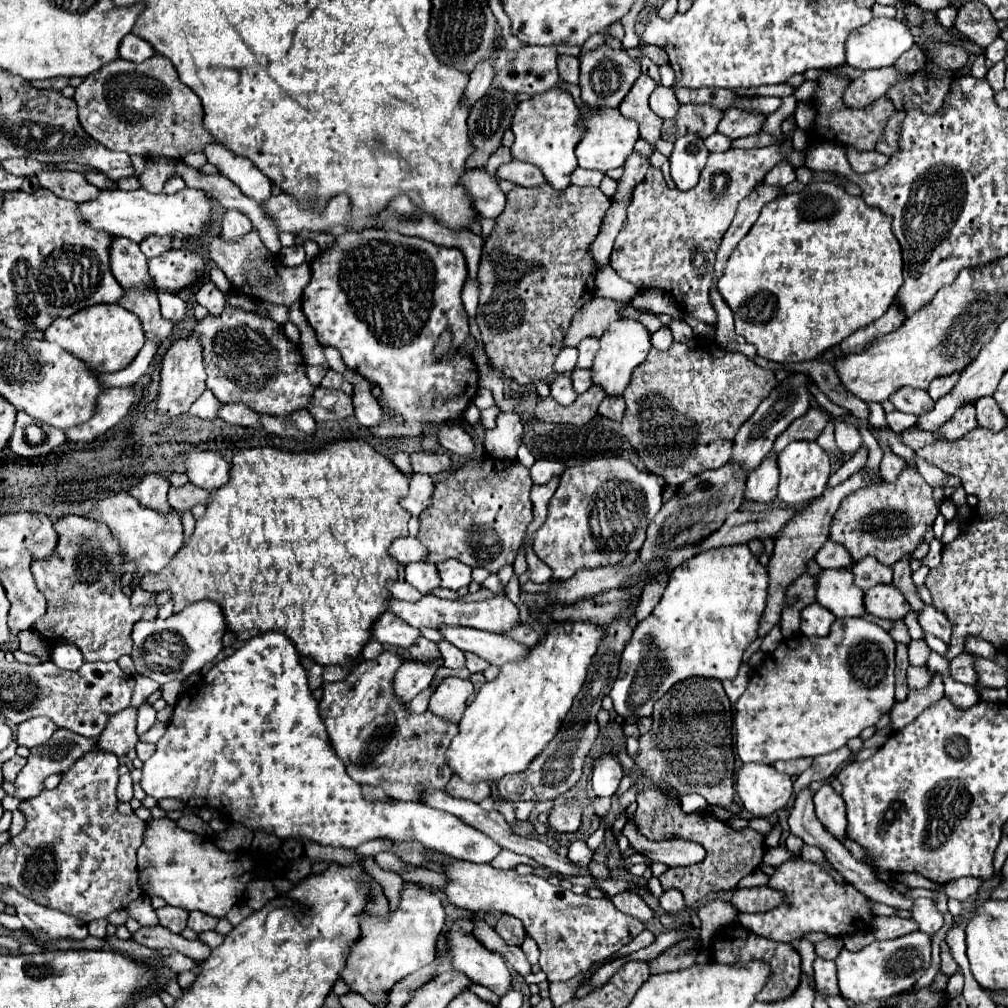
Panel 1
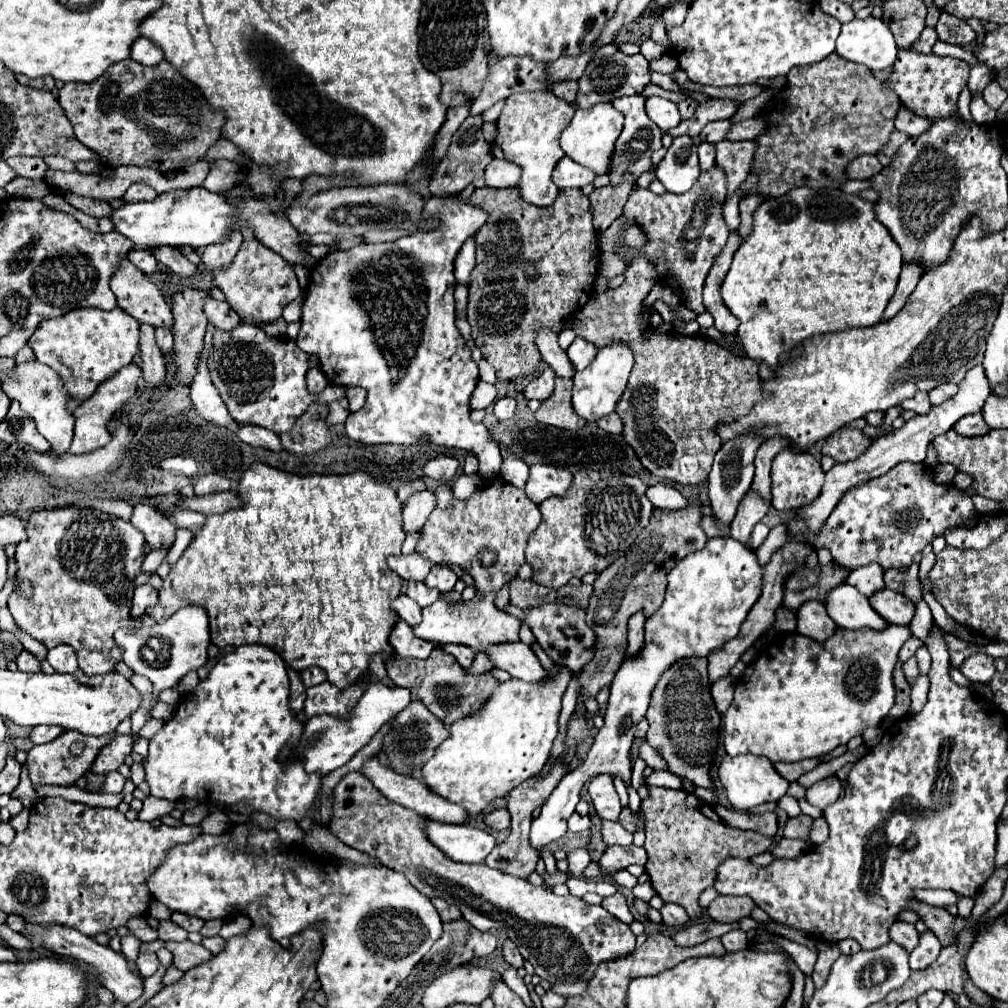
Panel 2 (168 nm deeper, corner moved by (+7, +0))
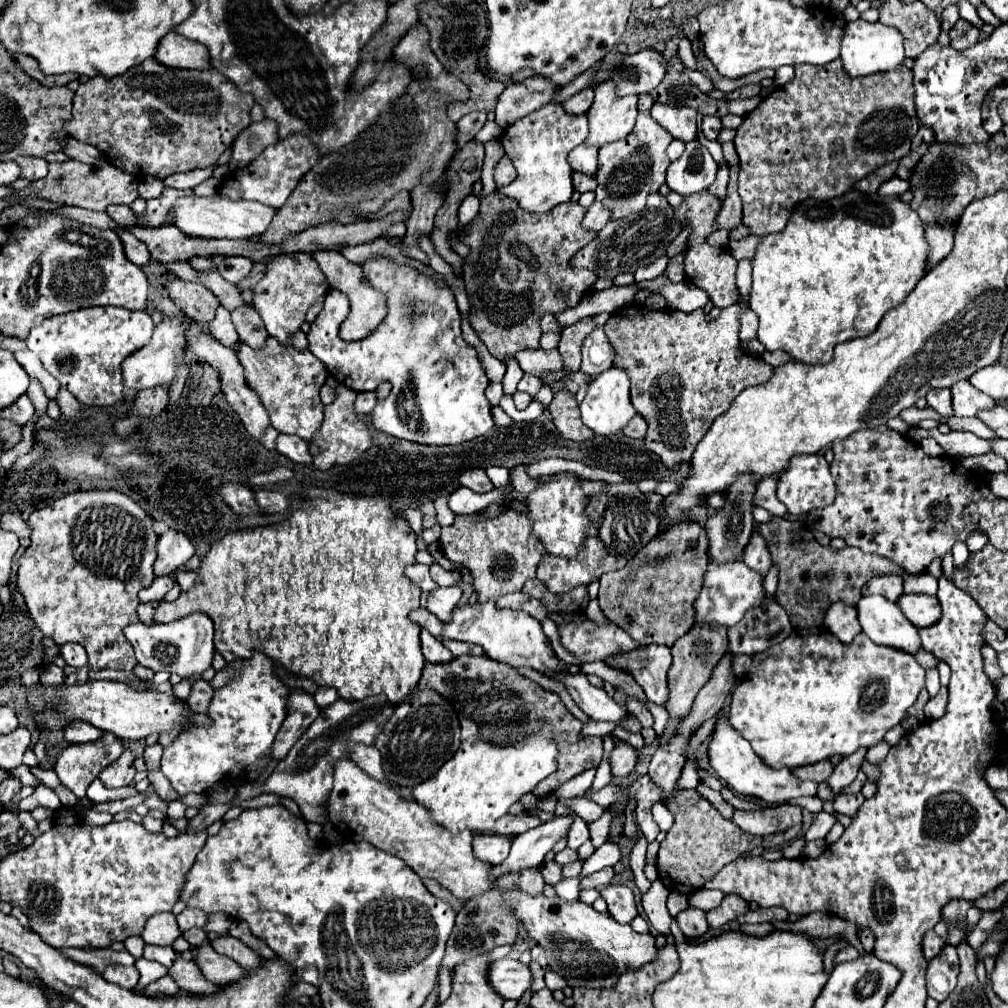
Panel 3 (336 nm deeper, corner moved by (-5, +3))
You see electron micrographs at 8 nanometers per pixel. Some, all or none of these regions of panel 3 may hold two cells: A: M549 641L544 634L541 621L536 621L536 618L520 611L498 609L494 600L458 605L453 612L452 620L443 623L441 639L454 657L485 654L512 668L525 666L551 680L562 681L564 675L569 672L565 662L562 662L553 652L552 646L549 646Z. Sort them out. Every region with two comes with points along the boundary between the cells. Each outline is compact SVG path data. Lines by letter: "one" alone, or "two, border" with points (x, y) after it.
A: two, border (442, 638), (475, 643), (484, 653)

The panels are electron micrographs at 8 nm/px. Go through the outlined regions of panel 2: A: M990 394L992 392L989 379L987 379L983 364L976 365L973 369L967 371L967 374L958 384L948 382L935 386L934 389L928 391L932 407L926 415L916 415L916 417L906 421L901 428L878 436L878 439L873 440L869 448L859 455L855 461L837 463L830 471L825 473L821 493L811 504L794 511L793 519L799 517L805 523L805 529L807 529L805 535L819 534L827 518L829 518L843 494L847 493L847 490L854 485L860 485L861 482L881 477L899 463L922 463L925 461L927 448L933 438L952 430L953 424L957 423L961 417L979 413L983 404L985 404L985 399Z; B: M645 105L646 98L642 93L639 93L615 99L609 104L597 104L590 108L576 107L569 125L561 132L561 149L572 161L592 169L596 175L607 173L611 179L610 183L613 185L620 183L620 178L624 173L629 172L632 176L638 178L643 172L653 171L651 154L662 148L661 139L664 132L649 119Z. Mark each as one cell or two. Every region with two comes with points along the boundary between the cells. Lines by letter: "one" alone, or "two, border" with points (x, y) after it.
A: two, border (958, 384), (957, 391), (952, 396), (942, 403), (932, 405)
B: two, border (611, 104), (623, 116), (623, 125), (614, 142), (611, 163), (607, 169), (608, 173)

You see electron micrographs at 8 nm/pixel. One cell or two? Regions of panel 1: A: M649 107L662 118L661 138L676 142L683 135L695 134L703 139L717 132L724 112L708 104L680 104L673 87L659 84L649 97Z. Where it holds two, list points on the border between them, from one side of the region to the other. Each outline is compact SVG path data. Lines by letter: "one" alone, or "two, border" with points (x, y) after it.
A: two, border (681, 104), (678, 107), (675, 119), (663, 120)

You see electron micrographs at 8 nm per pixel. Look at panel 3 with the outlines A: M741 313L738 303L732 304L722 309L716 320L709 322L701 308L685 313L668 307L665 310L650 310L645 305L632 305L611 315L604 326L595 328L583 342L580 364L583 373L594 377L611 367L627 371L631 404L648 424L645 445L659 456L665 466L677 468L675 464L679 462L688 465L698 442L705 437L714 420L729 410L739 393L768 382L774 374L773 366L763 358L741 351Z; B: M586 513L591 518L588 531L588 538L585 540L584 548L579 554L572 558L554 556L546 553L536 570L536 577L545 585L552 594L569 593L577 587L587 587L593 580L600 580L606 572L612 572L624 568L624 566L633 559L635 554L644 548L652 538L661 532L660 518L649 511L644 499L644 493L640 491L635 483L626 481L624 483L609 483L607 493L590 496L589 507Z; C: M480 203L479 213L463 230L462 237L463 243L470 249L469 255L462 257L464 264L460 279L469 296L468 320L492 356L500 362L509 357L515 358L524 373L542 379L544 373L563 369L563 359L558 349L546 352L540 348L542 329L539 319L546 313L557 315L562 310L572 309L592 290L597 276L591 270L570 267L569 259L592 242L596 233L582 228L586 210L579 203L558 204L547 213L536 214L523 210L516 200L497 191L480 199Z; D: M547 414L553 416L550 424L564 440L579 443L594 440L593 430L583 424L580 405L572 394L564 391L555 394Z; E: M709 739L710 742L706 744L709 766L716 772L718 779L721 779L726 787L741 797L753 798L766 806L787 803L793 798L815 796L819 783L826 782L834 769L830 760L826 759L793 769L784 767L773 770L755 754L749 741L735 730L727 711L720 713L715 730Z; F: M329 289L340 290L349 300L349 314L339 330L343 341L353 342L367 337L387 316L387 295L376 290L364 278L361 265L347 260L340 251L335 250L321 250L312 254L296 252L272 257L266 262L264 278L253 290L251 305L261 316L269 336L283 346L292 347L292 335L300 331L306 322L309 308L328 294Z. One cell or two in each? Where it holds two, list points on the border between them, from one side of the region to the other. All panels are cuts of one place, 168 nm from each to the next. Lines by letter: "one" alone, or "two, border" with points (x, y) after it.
A: two, border (604, 326), (605, 335), (613, 351), (613, 366)
B: one
C: two, border (540, 348), (520, 350), (514, 357)
D: one
E: two, border (791, 769), (790, 771), (799, 779), (816, 781), (818, 783)
F: two, border (312, 254), (312, 258), (318, 264), (330, 288)

